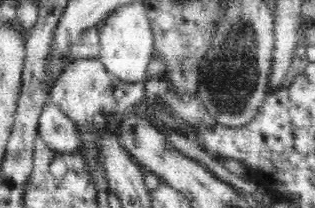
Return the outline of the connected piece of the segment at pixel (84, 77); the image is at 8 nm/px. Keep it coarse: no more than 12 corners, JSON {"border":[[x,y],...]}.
{"border":[[77,58],[49,100],[78,127],[78,152],[107,191],[96,137],[147,101],[98,58]]}

